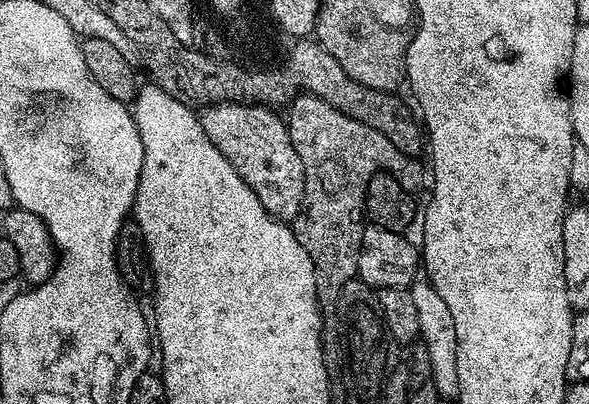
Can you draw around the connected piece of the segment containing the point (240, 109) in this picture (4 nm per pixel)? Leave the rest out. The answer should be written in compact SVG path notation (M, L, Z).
M246 100L217 101L199 113L199 122L209 135L209 143L233 163L233 171L249 183L253 195L261 199L261 207L278 221L294 222L303 206L305 195L305 167L293 139L289 139L287 122L274 108L248 103Z

